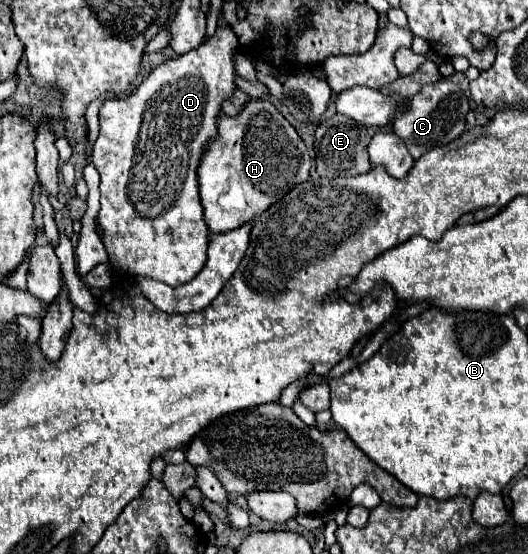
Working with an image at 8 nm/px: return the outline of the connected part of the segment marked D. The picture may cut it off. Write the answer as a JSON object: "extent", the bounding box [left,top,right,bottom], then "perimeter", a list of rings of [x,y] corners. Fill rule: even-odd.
{"extent":[92,29,240,287],"perimeter":[[[216,29],[216,35],[198,49],[158,65],[130,97],[112,99],[100,107],[100,135],[92,151],[92,163],[100,173],[100,237],[110,261],[129,276],[152,277],[176,287],[196,277],[206,263],[208,227],[202,219],[196,169],[204,147],[216,137],[220,103],[236,89],[232,57],[238,49],[240,43],[232,29]]]}

